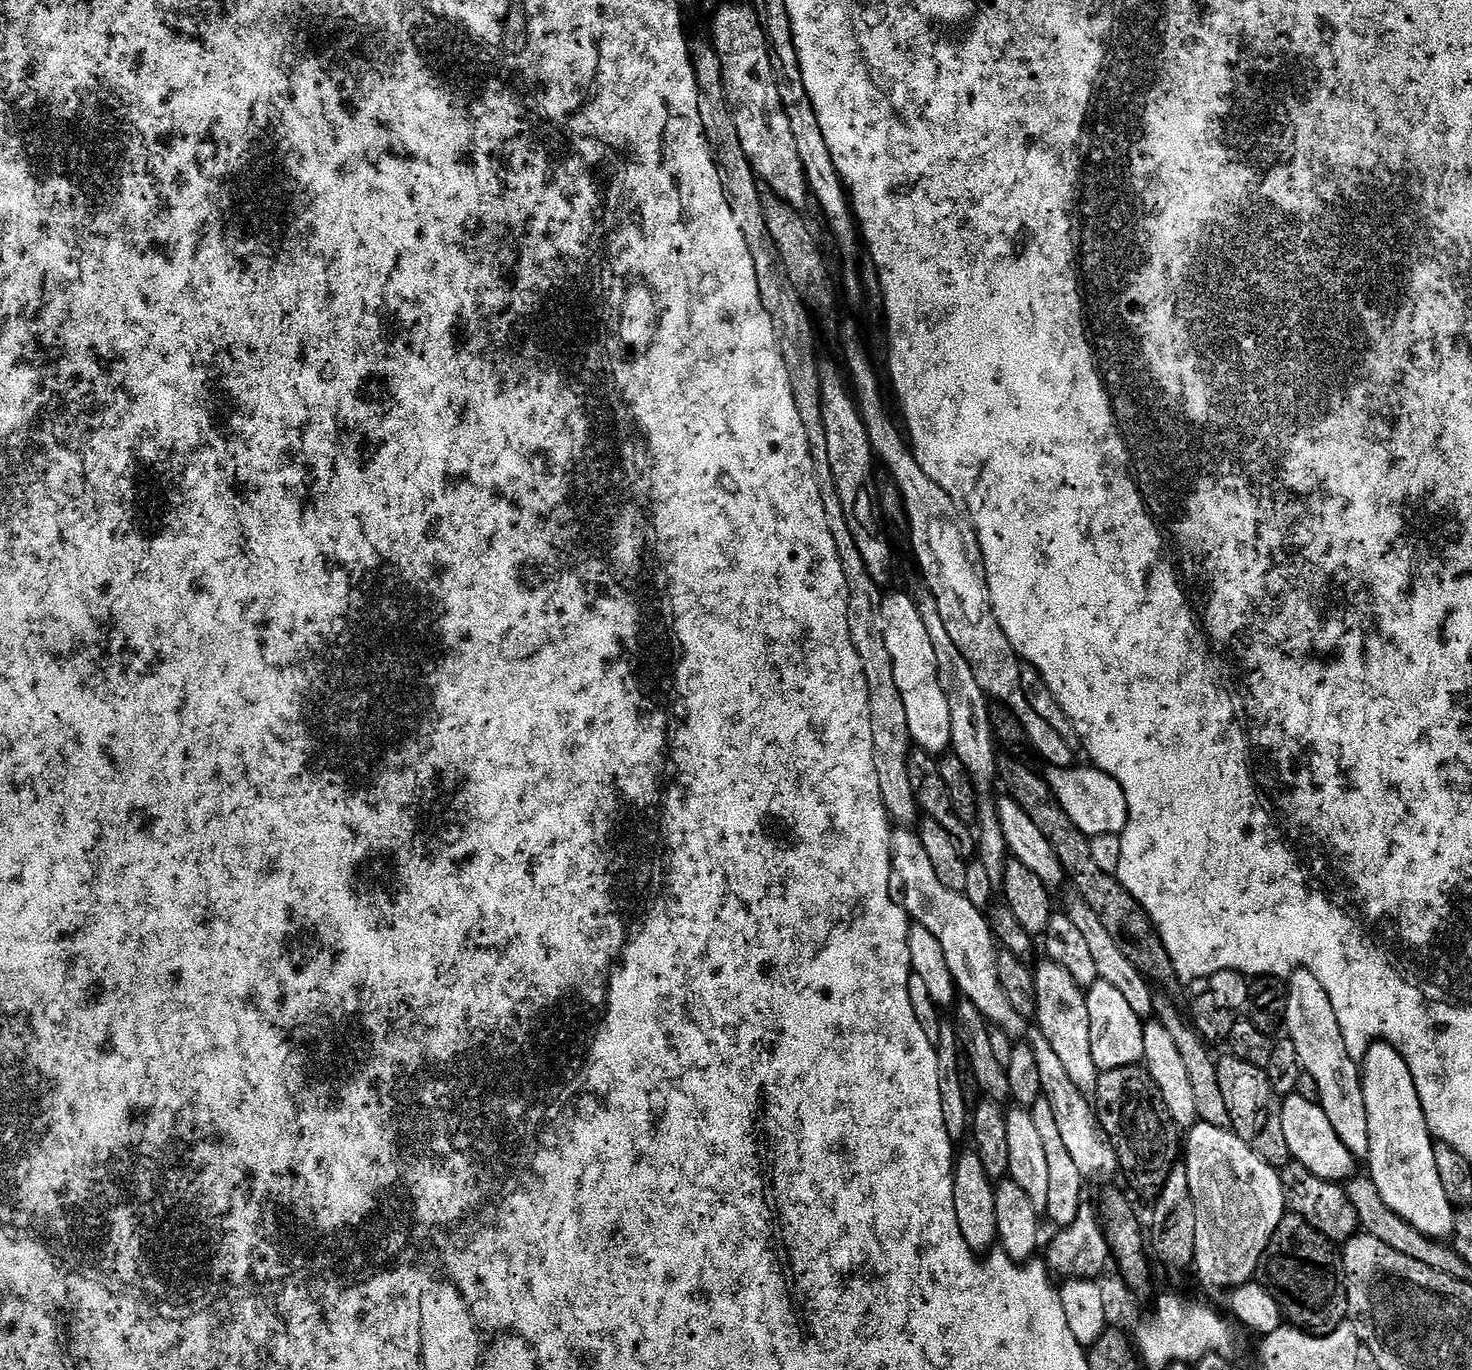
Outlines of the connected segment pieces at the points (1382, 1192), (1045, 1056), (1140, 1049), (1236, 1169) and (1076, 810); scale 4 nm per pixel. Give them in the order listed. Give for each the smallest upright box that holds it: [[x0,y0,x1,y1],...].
[[1361,1042,1454,1242],[1030,1034,1119,1176],[1086,979,1145,1072],[1182,1122,1286,1286],[1044,766,1128,838]]

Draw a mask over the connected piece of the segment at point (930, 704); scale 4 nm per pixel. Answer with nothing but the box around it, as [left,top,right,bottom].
[879,592,952,753]

